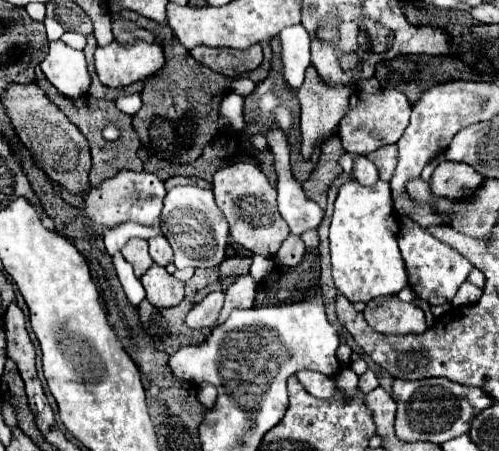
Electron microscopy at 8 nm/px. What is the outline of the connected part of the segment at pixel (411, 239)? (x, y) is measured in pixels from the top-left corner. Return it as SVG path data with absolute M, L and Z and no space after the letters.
M401 229L397 241L399 241L399 249L407 267L409 287L429 305L451 303L459 285L467 279L467 273L471 269L469 261L463 255L459 255L455 249L451 249L449 245L443 245L435 237L423 233L423 229Z

